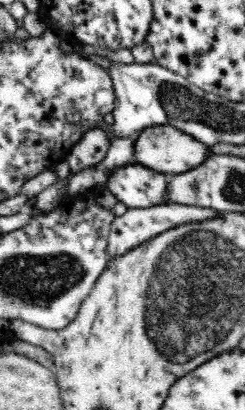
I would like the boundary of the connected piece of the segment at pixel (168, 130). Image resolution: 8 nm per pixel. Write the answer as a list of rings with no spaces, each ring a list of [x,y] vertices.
[[[153,125],[144,128],[135,139],[134,151],[136,164],[164,174],[179,174],[190,171],[212,155],[208,145],[196,141],[187,133],[171,125]]]

